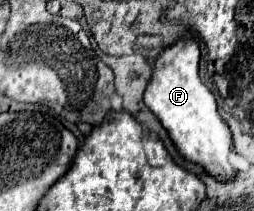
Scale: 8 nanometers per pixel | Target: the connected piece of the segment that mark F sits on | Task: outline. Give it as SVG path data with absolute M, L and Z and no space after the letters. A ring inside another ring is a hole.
M183 36L177 38L169 48L163 48L153 64L153 74L149 78L149 86L145 88L145 104L149 106L149 110L161 120L163 128L169 132L169 136L173 138L177 150L191 162L203 164L203 168L215 176L215 178L223 178L223 180L231 180L235 176L235 170L229 164L229 154L231 154L231 132L227 128L227 124L221 120L219 112L217 112L217 102L215 96L211 94L211 90L201 82L199 78L199 46L191 36Z

